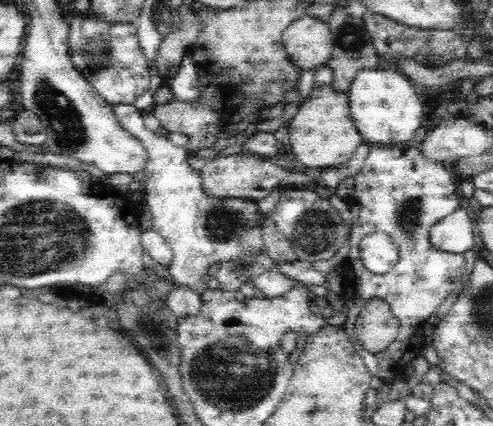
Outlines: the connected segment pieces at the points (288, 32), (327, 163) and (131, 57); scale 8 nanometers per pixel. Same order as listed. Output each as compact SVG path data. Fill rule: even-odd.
M308 13L287 26L281 43L290 61L304 71L326 66L333 49L327 22Z
M324 85L311 89L308 96L298 104L298 112L288 127L290 148L295 160L310 173L338 167L351 160L357 146L362 144L362 135L350 114L348 94L347 90L339 91L332 85Z
M71 11L67 18L70 25L69 49L72 63L84 75L94 90L109 104L133 104L150 84L150 73L138 41L137 28L131 23L102 22L95 15L80 15Z

